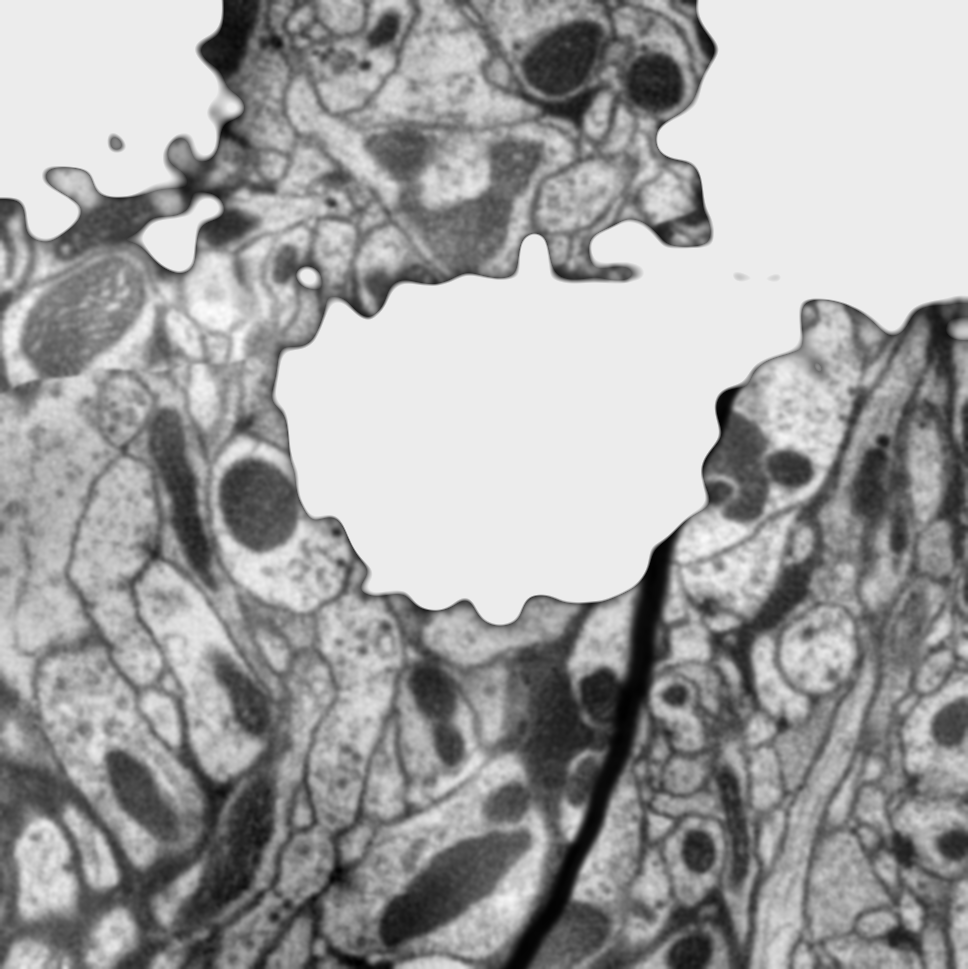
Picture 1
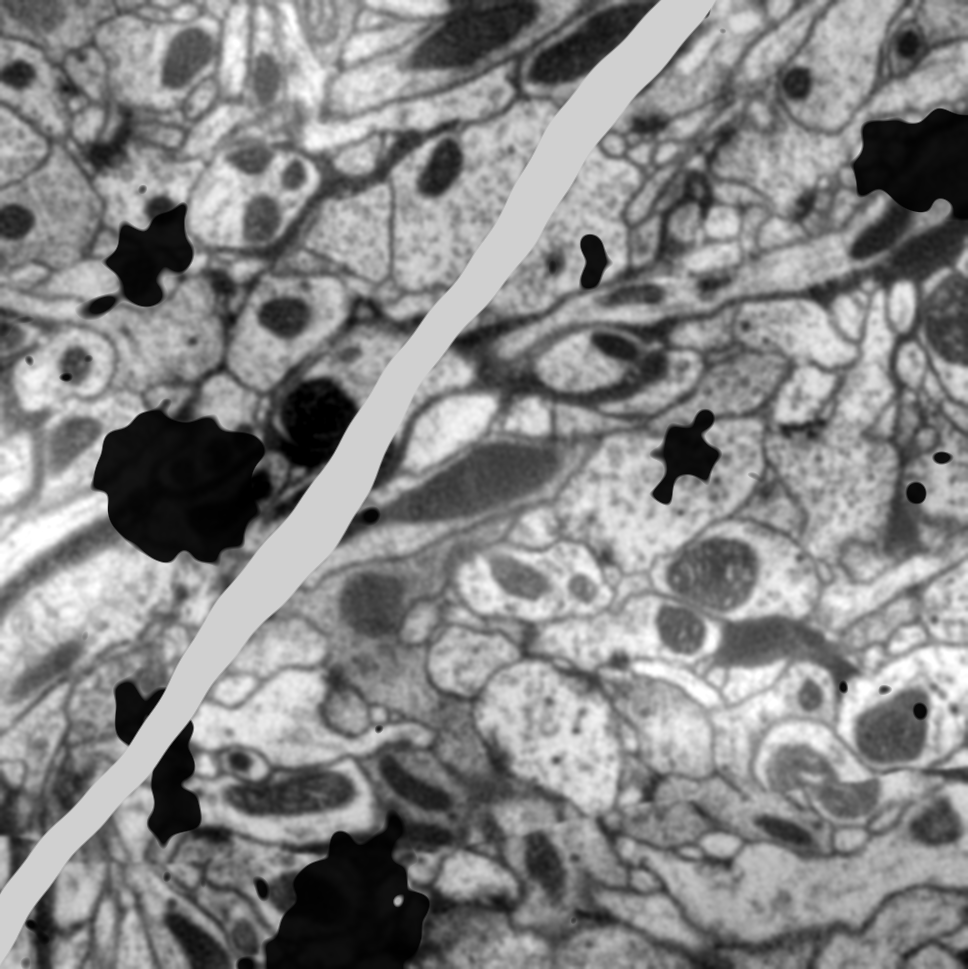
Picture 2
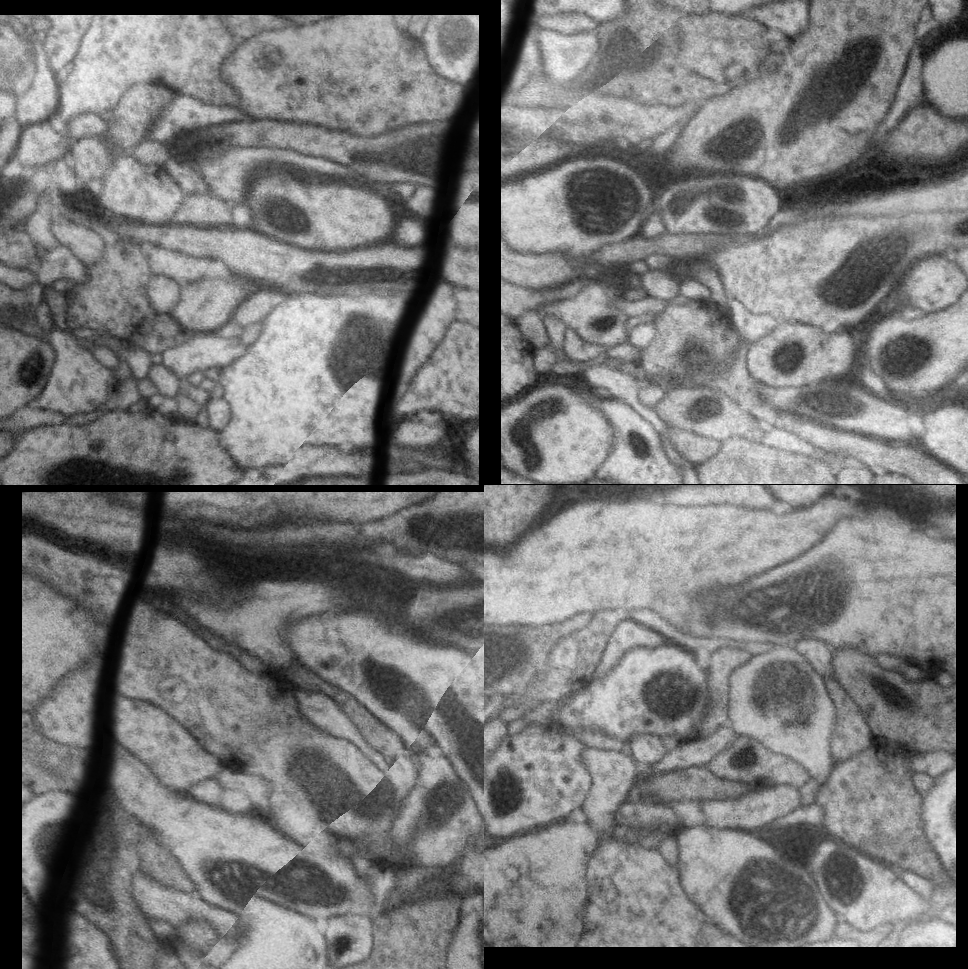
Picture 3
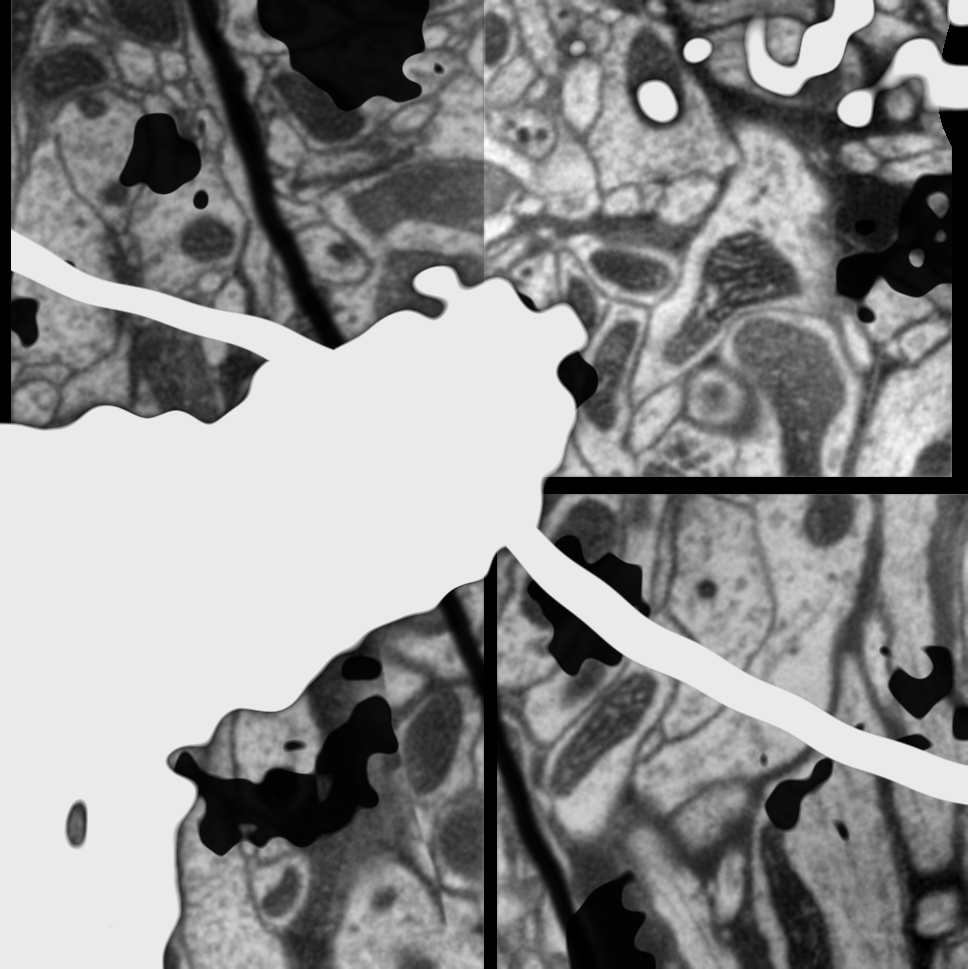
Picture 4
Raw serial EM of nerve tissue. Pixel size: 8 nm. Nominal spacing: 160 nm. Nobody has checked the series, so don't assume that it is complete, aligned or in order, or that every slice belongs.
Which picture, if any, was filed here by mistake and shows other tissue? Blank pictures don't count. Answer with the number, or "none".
none

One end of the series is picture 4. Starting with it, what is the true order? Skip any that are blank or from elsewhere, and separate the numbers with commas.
4, 1, 3, 2

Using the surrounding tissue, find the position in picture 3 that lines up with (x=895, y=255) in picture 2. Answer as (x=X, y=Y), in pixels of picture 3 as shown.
(x=8, y=206)

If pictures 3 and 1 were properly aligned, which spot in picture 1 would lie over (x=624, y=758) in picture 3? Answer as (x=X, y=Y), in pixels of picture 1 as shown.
(x=299, y=151)

